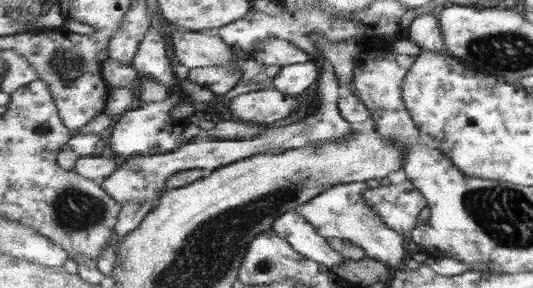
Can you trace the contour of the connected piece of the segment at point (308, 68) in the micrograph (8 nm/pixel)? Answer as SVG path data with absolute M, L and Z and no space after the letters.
M314 59L303 64L284 66L277 74L273 88L285 94L300 95L318 82L319 74L319 62Z

